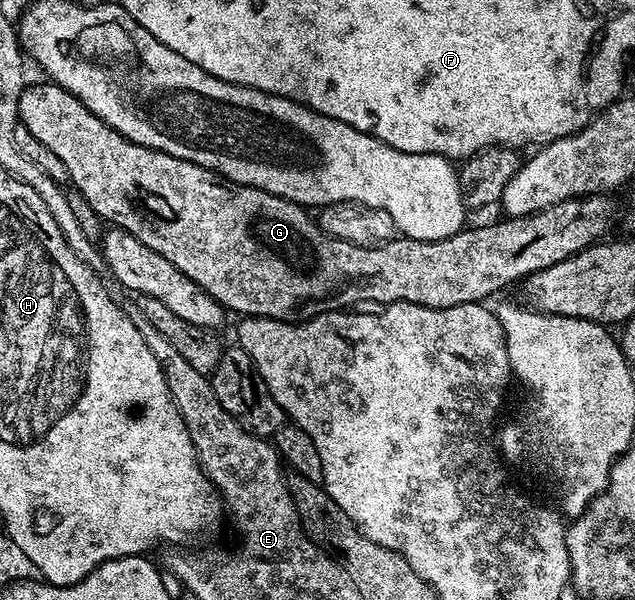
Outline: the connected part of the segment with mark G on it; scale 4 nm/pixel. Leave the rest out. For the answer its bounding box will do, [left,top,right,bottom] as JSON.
[18,83,618,321]

